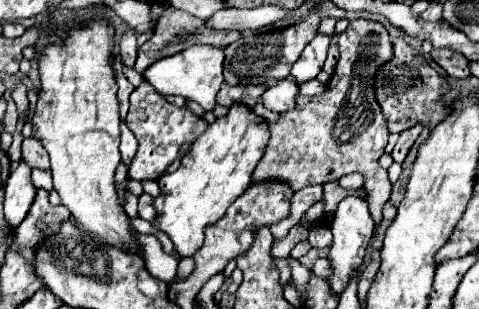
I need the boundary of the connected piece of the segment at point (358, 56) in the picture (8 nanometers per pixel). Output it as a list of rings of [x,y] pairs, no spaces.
[[[364,18],[352,20],[344,32],[336,34],[336,40],[340,58],[326,84],[328,94],[316,94],[310,98],[300,94],[296,100],[298,106],[280,114],[276,124],[270,124],[270,142],[252,174],[252,182],[276,178],[288,182],[294,190],[300,190],[308,184],[336,182],[348,172],[360,172],[364,176],[370,214],[378,226],[392,184],[388,172],[378,164],[388,142],[388,124],[376,100],[374,84],[376,72],[394,56],[392,40],[380,22]]]

